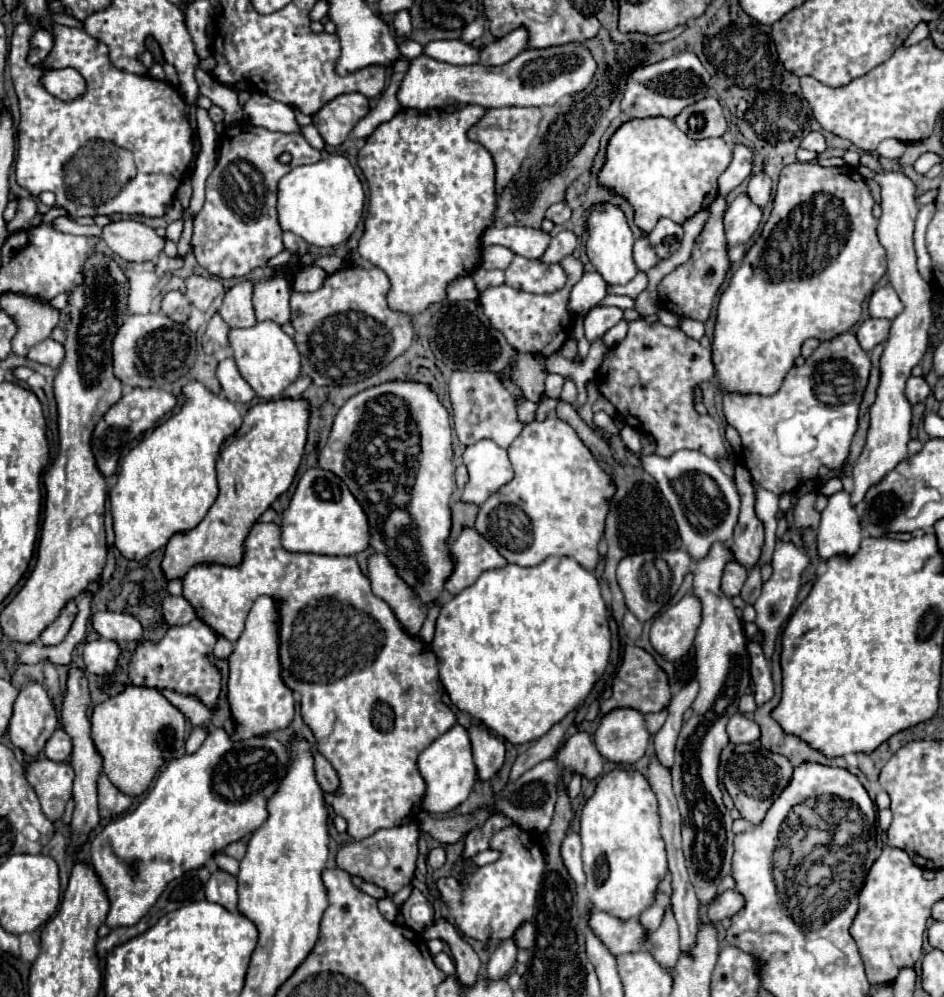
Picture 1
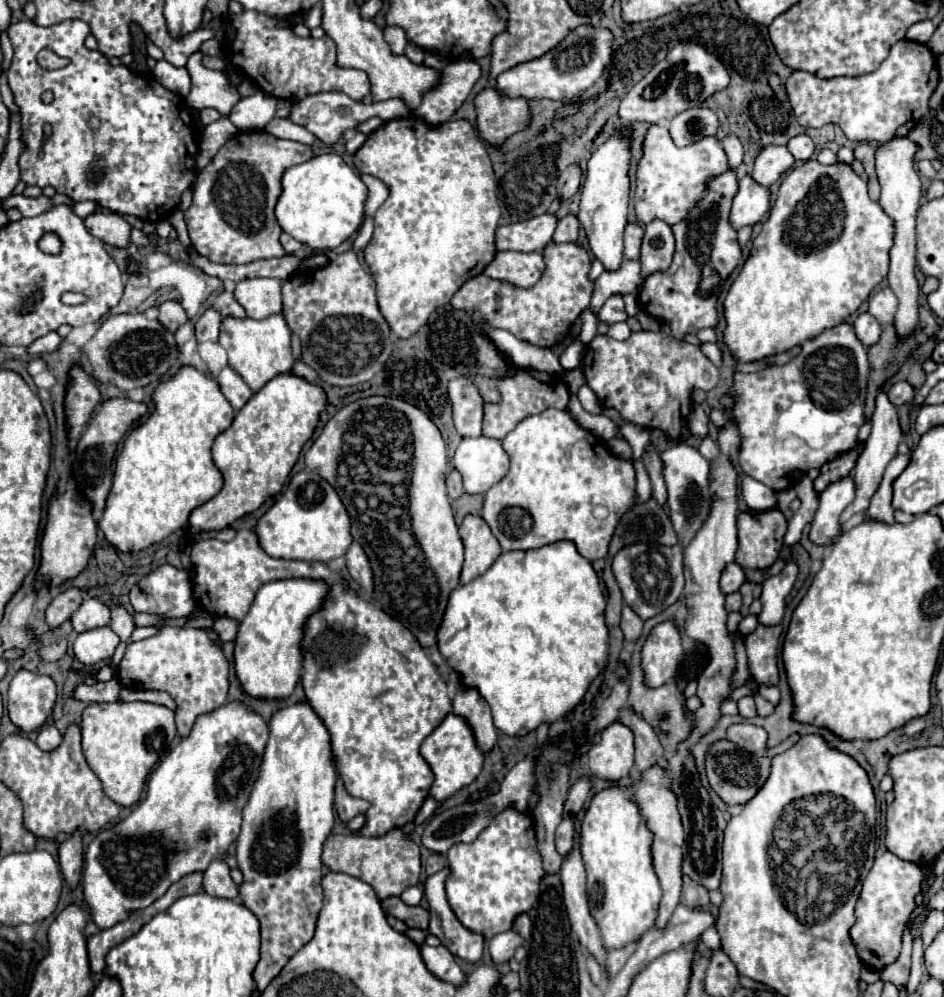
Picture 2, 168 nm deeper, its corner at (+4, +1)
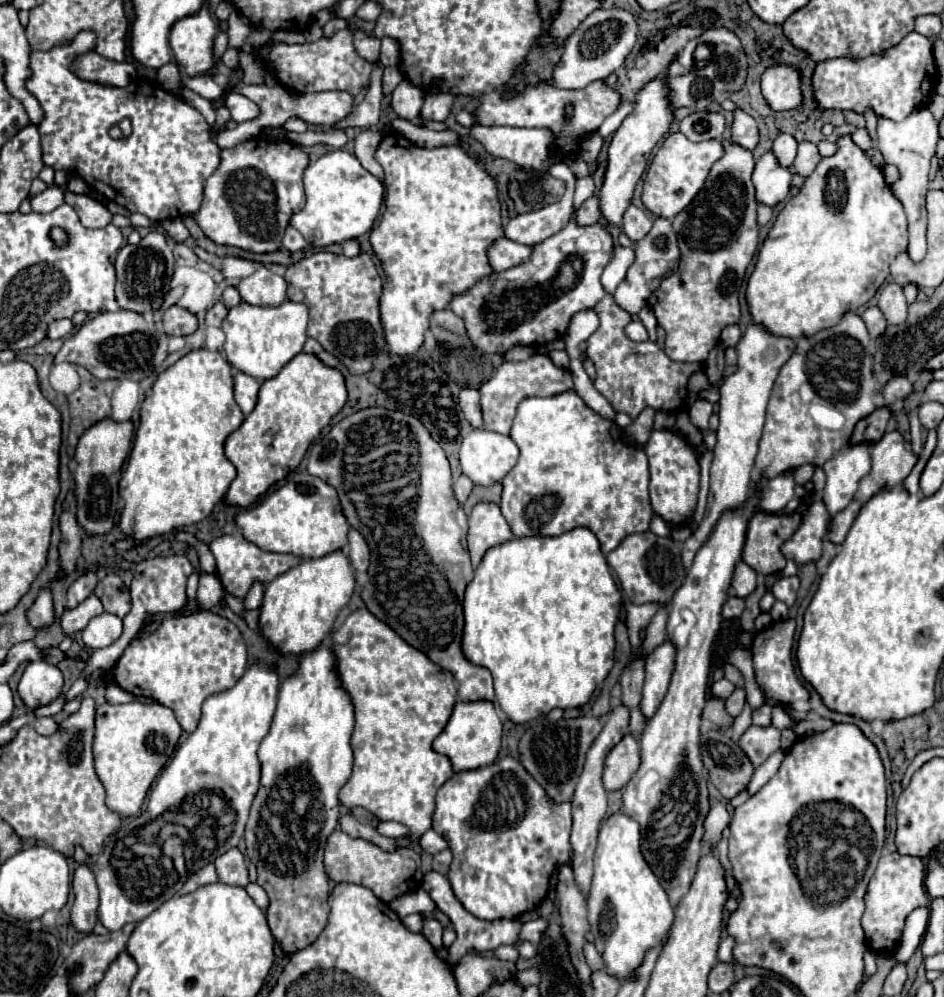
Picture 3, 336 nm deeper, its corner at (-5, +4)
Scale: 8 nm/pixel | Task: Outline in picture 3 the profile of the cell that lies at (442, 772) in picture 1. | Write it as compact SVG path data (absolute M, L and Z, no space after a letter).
M486 700L456 702L446 728L434 740L432 748L450 758L454 772L478 770L478 768L490 766L496 760L500 750L500 736L502 736L502 724L492 702L486 702Z

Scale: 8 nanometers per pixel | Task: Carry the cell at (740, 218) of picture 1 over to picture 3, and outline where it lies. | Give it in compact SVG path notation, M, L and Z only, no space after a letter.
M766 152L754 168L752 182L756 188L756 200L774 208L788 196L792 174L788 168L782 168L772 152Z

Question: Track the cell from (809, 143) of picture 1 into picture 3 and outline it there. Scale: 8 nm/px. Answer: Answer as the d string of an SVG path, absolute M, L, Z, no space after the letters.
M800 142L798 144L798 156L794 160L794 168L798 174L808 176L808 174L812 174L812 170L820 162L820 158L822 156L820 156L818 146L814 142Z

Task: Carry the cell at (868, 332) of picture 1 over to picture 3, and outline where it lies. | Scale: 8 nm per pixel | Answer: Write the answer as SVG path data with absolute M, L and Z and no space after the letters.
M876 306L866 308L862 312L862 320L866 322L866 328L868 328L868 332L870 332L872 338L878 338L878 336L884 334L884 330L886 330L886 318L884 318L884 314Z

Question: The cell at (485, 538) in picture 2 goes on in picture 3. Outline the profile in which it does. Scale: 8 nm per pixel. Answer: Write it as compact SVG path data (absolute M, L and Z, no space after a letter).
M476 504L468 518L468 550L472 566L476 568L484 554L500 542L512 540L512 532L496 504Z

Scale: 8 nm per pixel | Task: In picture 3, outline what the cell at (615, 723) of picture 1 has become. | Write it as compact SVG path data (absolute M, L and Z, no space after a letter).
M626 734L606 756L602 782L606 790L620 790L628 784L640 766L640 746L632 734Z

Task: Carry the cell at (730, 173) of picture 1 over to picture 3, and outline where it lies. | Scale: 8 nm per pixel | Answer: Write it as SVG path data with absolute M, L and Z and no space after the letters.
M730 100L722 102L722 108L734 114L734 122L732 122L732 144L738 144L746 150L754 150L758 144L758 126L754 122L752 116L748 116L746 112L742 112L740 108L736 108Z

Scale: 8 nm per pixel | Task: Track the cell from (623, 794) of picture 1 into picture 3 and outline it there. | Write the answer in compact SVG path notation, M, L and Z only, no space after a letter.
M624 812L608 816L598 834L594 876L588 896L588 920L596 938L596 950L606 962L606 972L620 980L630 978L646 950L658 946L674 922L668 894L656 874L652 874L648 862L644 862L640 850L640 824Z

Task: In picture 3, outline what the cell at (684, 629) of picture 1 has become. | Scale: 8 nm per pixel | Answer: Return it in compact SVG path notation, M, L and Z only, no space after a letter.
M664 640L664 644L660 644L646 658L646 682L644 682L642 704L640 704L640 710L644 712L646 718L652 718L654 712L658 710L668 690L674 662L676 662L676 646L672 646L672 642L668 640Z

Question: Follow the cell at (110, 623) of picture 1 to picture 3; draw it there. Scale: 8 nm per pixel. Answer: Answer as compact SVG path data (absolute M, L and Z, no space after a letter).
M92 594L88 596L84 602L80 602L76 608L72 610L66 610L64 616L60 618L60 626L68 632L68 634L74 634L78 630L84 630L88 626L88 622L94 618L94 616L100 616L104 614L104 606L102 602Z

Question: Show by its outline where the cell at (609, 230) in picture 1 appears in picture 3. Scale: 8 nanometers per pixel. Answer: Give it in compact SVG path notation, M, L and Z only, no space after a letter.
M656 76L650 80L638 94L636 94L636 108L626 120L620 124L616 134L610 140L608 146L608 166L604 172L604 182L600 186L600 212L608 220L608 224L622 228L622 216L624 210L632 204L634 188L640 180L640 176L646 170L646 162L652 154L652 148L658 144L658 140L668 132L668 126L672 122L672 108L666 98L666 84L664 76Z

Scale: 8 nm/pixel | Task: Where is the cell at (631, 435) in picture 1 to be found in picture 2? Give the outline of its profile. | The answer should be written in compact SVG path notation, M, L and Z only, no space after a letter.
M635 461L635 469L637 469L637 495L641 497L639 503L647 503L651 497L651 483L649 483L647 471L643 469L641 461Z

